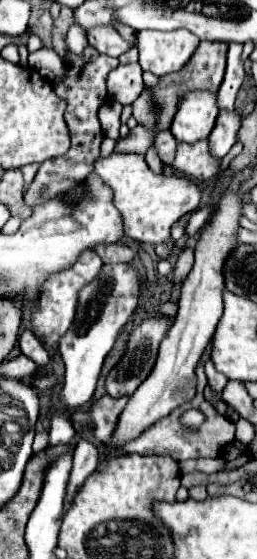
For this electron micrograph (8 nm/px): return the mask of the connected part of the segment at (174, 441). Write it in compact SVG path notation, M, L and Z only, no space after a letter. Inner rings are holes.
M197 366L197 396L187 402L185 406L179 406L177 410L173 410L167 418L157 420L149 430L145 430L139 438L127 442L121 450L125 452L137 452L137 454L169 454L171 458L185 460L185 458L215 458L219 456L219 452L233 442L235 438L235 424L231 420L227 420L225 416L221 416L219 412L215 412L215 408L203 398L203 388L207 386L207 376L203 372L203 366ZM189 408L197 408L205 414L205 422L199 430L183 430L183 424L179 422L181 414ZM217 414L217 416L215 416Z

